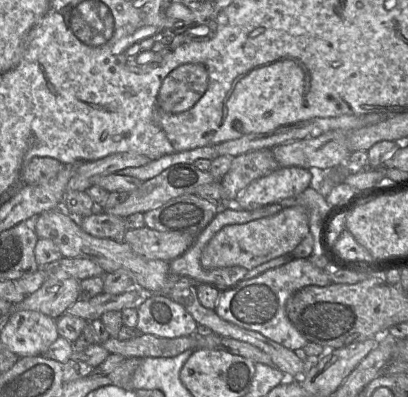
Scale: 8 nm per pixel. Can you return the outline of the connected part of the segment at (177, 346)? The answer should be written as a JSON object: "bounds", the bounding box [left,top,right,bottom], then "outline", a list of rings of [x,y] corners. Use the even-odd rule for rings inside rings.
{"bounds":[101,334,198,358],"outline":[[[138,334],[126,341],[110,337],[101,346],[110,354],[120,354],[124,358],[175,357],[186,350],[198,348],[195,335],[178,338],[160,338],[150,334]]]}

